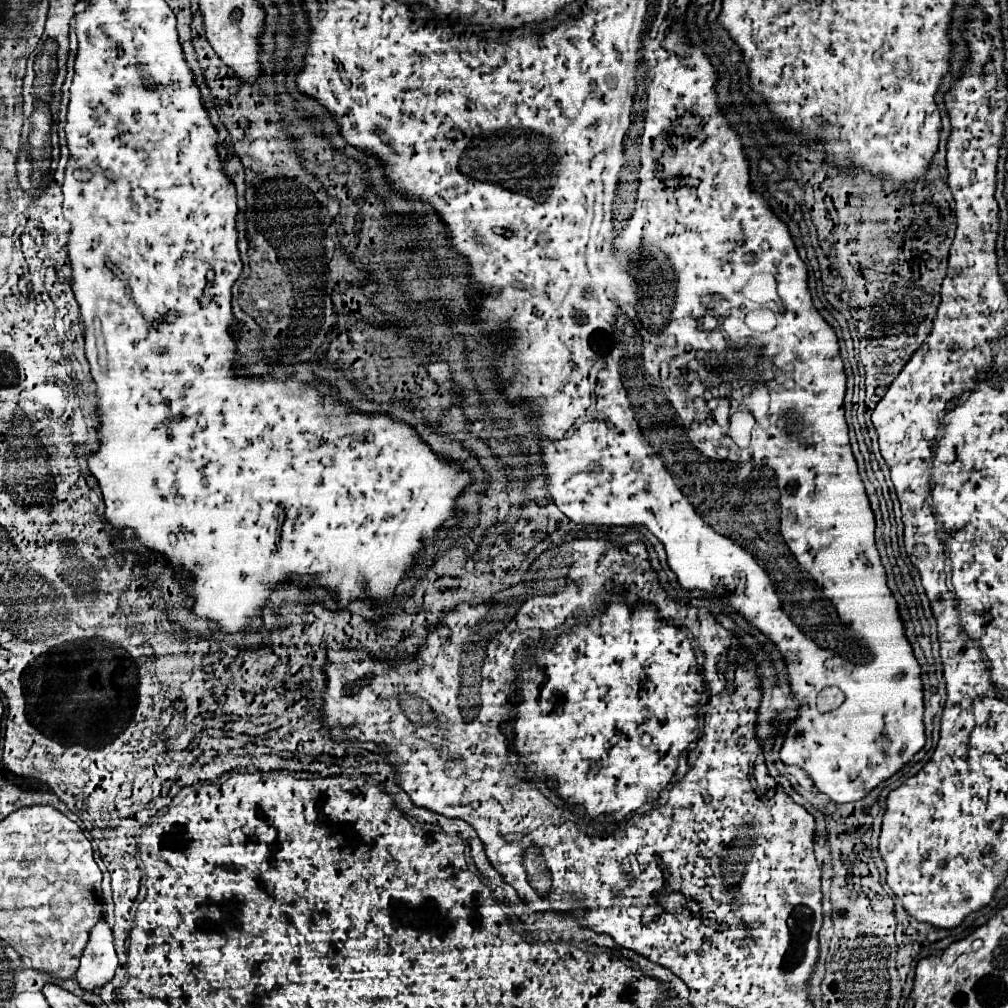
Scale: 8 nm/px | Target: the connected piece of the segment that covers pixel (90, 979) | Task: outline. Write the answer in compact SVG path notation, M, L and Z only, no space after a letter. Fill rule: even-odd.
M101 914L99 922L91 930L87 948L83 948L81 964L75 974L81 988L87 988L87 990L101 988L105 982L109 982L115 976L117 954L111 940L113 940L111 928L107 924L105 914Z

